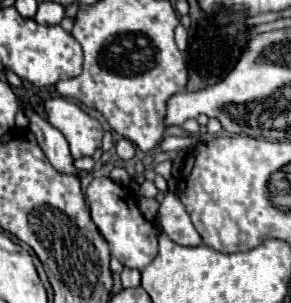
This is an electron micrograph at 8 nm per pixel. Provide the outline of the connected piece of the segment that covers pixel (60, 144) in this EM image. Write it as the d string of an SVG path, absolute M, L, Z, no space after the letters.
M26 111L26 113L30 117L30 131L36 135L38 145L46 153L52 167L64 175L78 175L78 169L74 167L74 159L70 155L64 135L52 125L48 125L48 121L36 115L34 111Z

